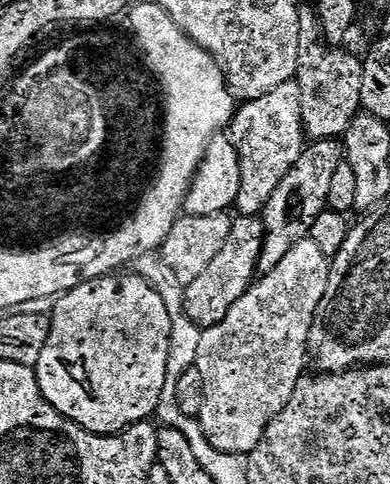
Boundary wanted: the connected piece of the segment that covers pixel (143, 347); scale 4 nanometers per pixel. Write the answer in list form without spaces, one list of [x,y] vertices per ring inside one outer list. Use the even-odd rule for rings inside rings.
[[[106,274],[98,276],[96,280],[84,280],[79,286],[75,286],[70,292],[64,293],[56,301],[57,304],[51,311],[49,321],[49,337],[47,346],[43,346],[43,354],[39,354],[39,362],[35,369],[37,381],[41,387],[41,393],[45,396],[45,401],[55,410],[59,410],[68,420],[73,420],[81,428],[95,433],[97,436],[114,436],[115,433],[129,428],[132,424],[137,424],[141,420],[149,420],[152,412],[161,404],[161,395],[166,395],[167,381],[169,376],[169,364],[171,365],[171,343],[169,344],[169,312],[165,309],[165,302],[160,294],[156,292],[154,285],[148,280],[142,280],[136,274],[130,276],[117,276],[121,274]]]

